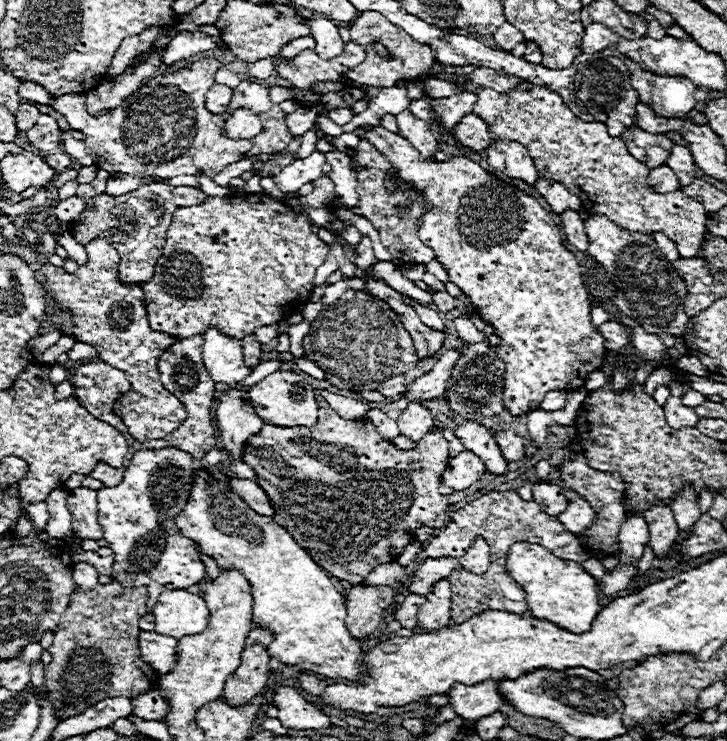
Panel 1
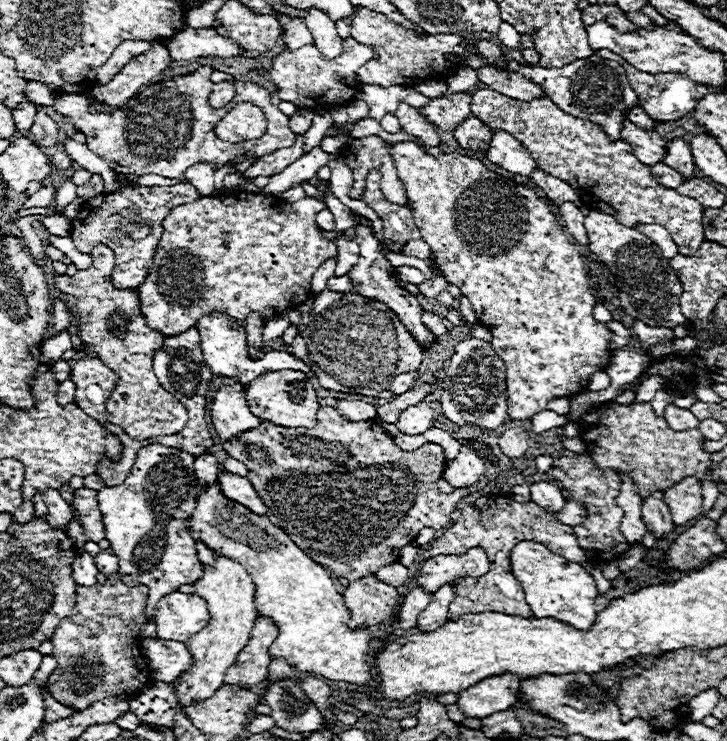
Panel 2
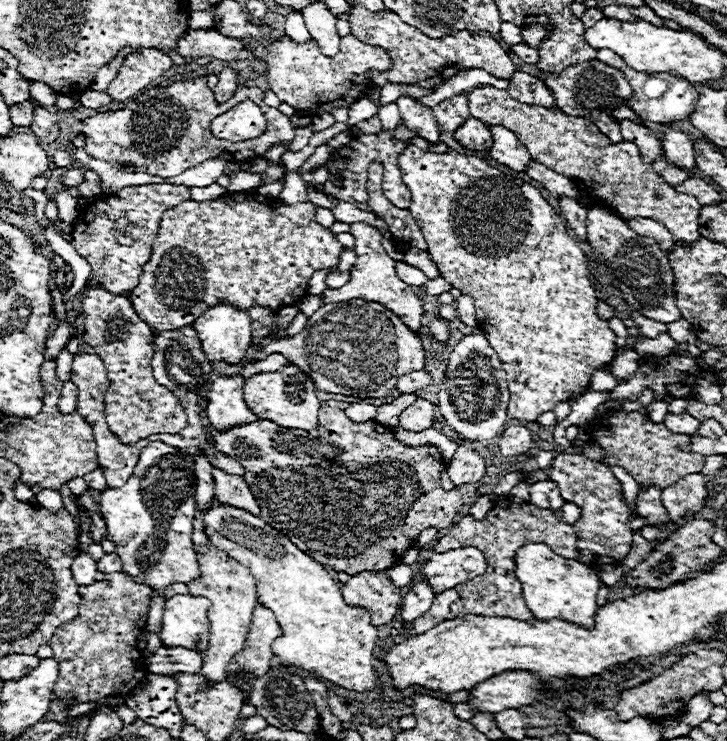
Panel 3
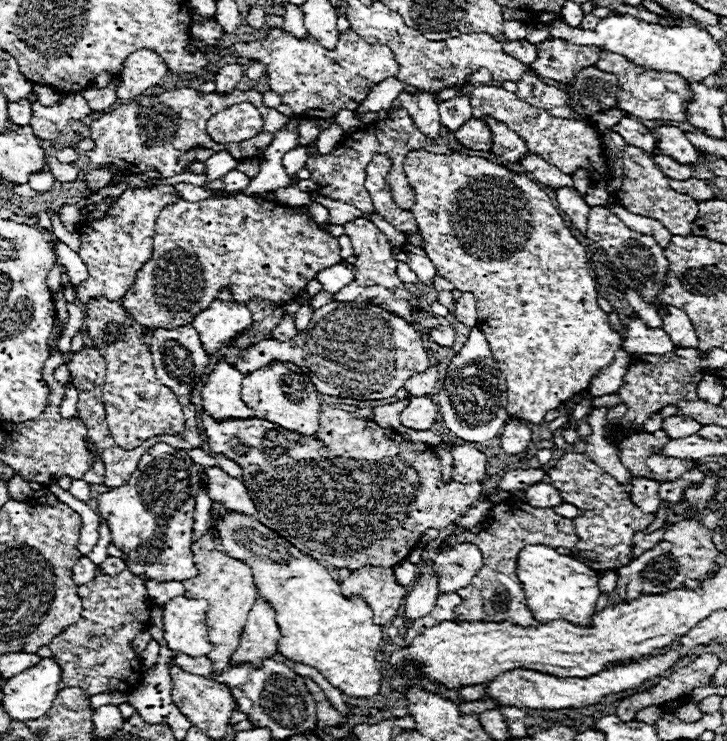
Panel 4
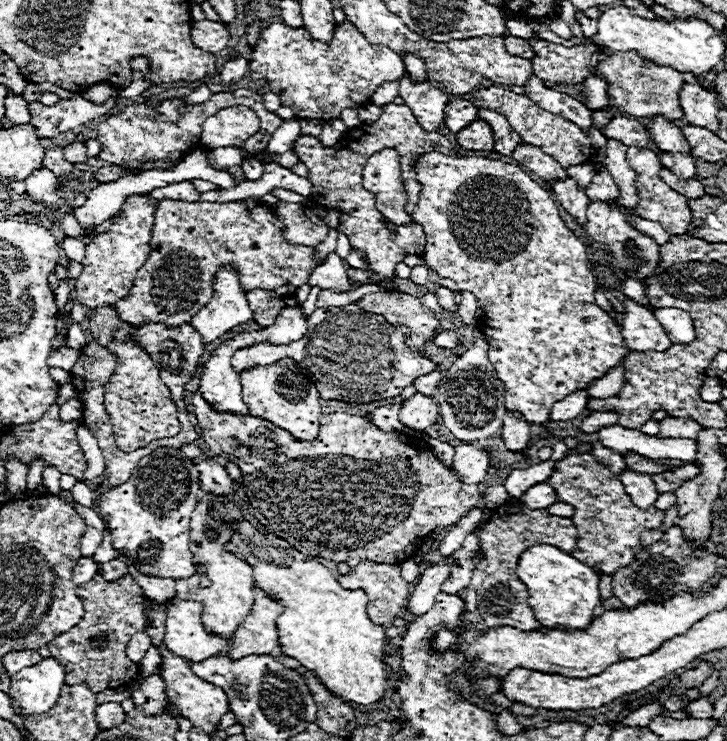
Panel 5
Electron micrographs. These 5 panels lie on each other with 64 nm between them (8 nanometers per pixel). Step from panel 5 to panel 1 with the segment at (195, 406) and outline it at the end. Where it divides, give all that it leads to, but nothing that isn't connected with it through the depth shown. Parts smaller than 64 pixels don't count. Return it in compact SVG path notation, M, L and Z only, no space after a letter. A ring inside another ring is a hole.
M320 408L318 412L318 424L306 428L306 426L296 426L296 428L282 428L282 426L274 426L274 424L264 424L262 430L248 438L246 444L244 444L244 450L242 450L242 460L256 472L256 482L260 484L260 488L264 488L266 496L270 498L272 502L272 508L274 508L274 516L272 520L276 524L280 524L282 528L286 528L290 532L290 536L312 556L312 560L316 560L316 564L320 564L324 570L332 572L332 576L340 578L340 580L348 580L350 584L360 584L366 580L366 576L380 564L386 564L386 562L394 562L400 552L404 550L406 544L410 544L414 538L416 538L416 530L420 526L428 526L428 528L442 528L446 526L446 522L450 520L448 518L448 506L450 506L450 496L442 496L438 492L438 484L440 484L440 478L442 478L442 472L448 464L448 444L446 440L442 438L442 434L432 434L428 432L418 444L414 450L398 450L392 442L384 440L376 426L370 422L370 420L344 420L340 418L332 408Z

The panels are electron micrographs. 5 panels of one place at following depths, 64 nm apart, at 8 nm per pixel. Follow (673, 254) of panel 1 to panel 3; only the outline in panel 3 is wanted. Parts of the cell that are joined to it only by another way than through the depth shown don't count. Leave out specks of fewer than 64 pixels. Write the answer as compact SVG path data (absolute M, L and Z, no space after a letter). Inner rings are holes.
M630 218L630 220L626 220L626 222L628 222L628 226L630 226L632 230L636 230L638 234L654 238L654 240L660 244L660 248L664 250L664 254L668 254L668 252L674 248L672 234L670 234L668 228L664 228L660 222L650 220L650 218Z

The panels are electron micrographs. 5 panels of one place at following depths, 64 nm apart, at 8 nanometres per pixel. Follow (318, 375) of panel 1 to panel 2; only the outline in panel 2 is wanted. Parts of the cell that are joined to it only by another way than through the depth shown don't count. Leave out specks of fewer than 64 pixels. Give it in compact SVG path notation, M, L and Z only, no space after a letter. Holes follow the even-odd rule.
M210 312L206 316L200 318L200 322L196 324L196 330L200 332L202 338L202 350L204 350L204 360L210 366L214 376L236 376L238 382L248 384L250 380L254 380L256 376L267 372L278 371L282 369L292 369L308 373L311 368L300 360L296 360L291 354L285 351L270 351L267 357L257 360L248 358L248 344L246 344L246 330L244 324L232 324L228 314L224 312Z

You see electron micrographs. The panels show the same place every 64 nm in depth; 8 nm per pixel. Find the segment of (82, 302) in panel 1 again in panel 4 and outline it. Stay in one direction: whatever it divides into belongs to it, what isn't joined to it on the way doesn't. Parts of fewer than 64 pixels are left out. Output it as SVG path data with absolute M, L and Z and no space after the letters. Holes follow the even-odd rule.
M104 298L90 300L86 304L86 326L94 346L108 360L102 400L116 444L124 450L132 450L152 436L180 434L184 430L184 414L176 396L156 380L152 354L144 344L144 326L136 324L124 312L120 302L110 302Z

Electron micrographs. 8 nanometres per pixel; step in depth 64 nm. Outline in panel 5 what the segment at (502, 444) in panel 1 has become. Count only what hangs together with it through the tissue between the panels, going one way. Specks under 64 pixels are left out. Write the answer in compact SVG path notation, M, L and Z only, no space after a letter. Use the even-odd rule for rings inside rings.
M506 412L502 422L502 440L504 446L512 452L524 450L530 440L530 424L518 412Z

